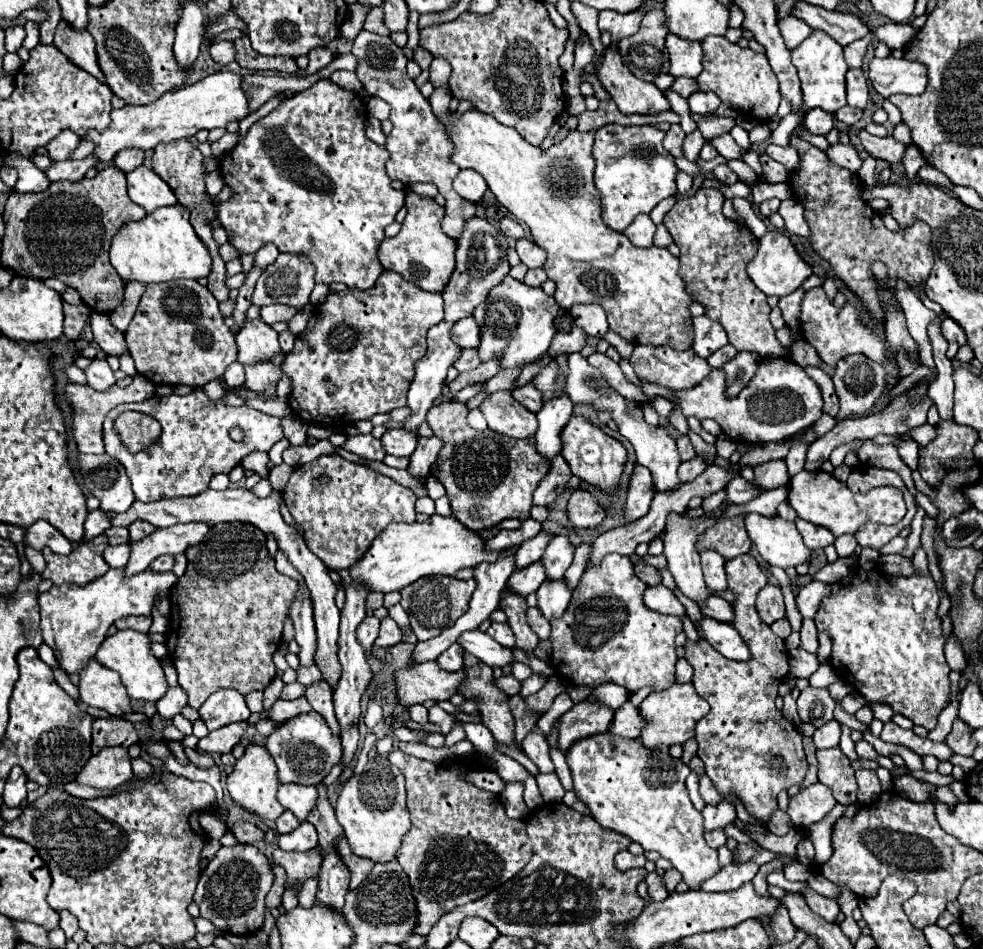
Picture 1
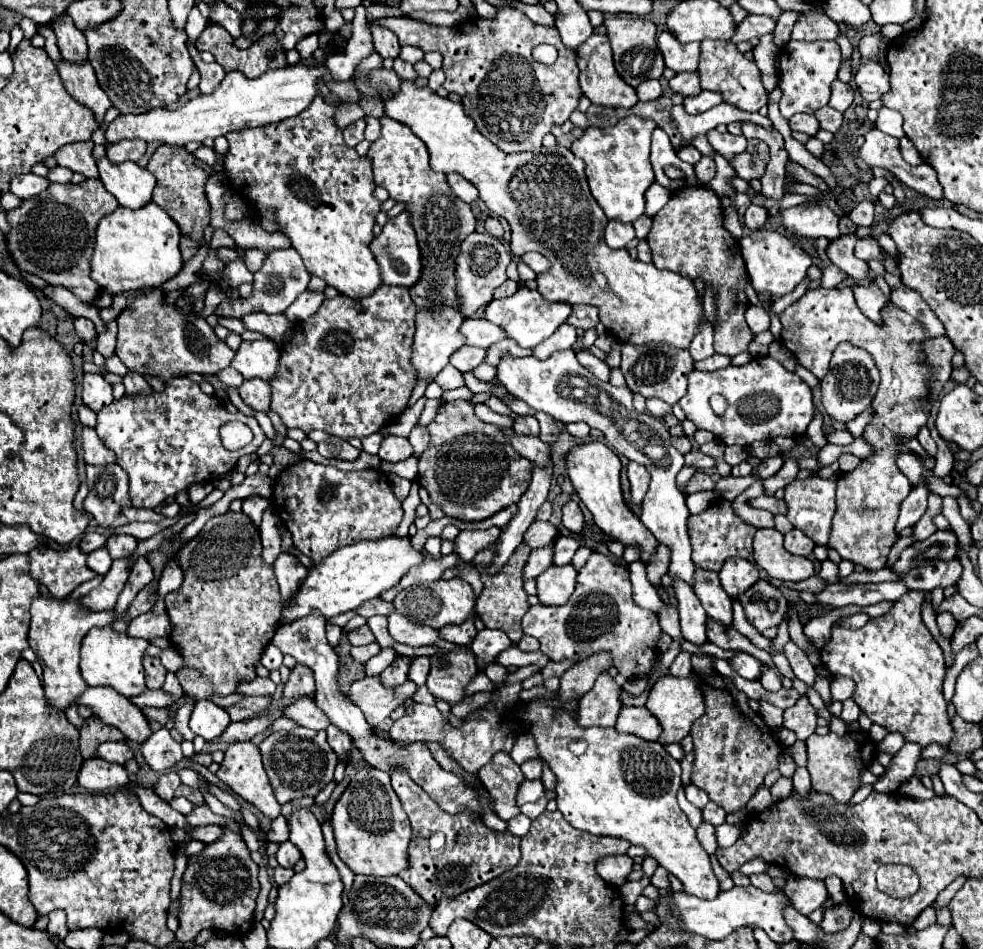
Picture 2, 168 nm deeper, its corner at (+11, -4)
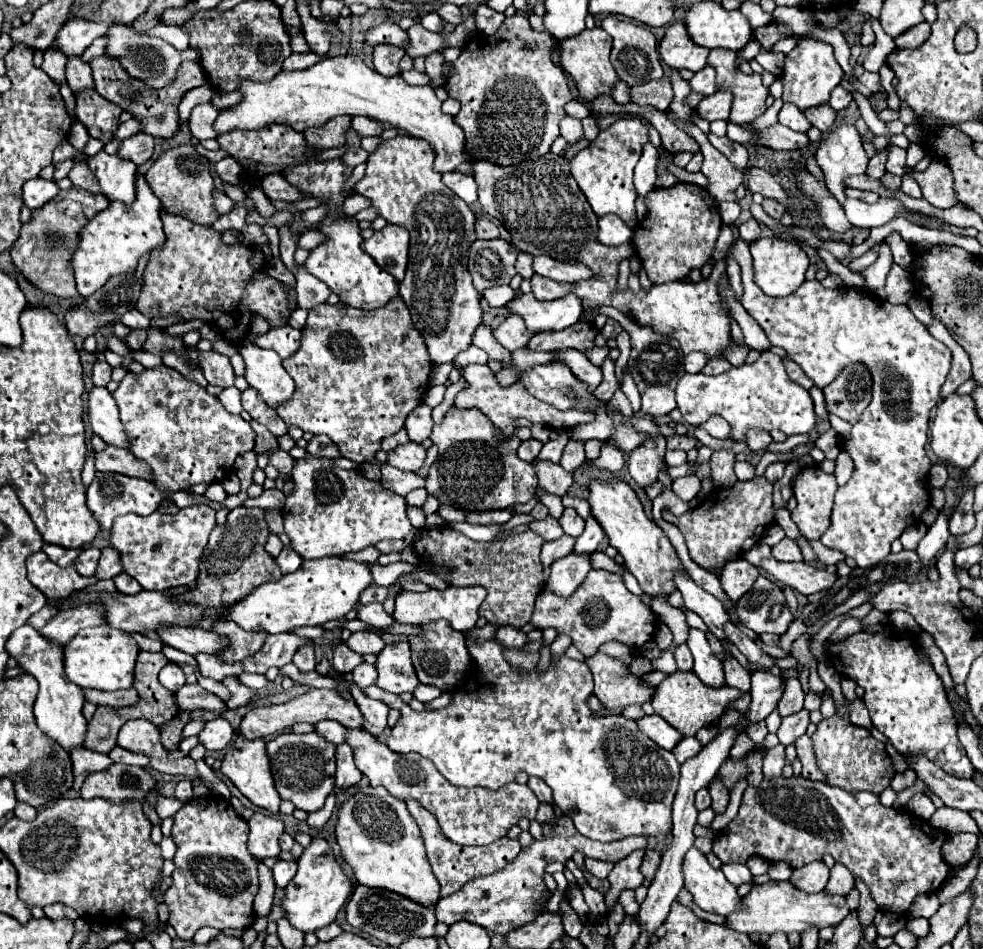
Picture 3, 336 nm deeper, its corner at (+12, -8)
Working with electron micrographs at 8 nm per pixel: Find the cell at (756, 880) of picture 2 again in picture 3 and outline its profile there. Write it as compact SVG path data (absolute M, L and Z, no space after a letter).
M731 862L731 864L725 864L725 866L721 866L721 870L723 870L723 874L725 874L725 878L731 882L731 884L735 884L735 886L741 886L741 884L753 884L753 880L751 880L751 872L749 872L749 868L745 866L745 864L735 864L735 862Z

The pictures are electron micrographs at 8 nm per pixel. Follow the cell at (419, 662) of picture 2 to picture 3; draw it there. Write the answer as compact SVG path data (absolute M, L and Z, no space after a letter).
M393 642L387 644L375 662L377 680L375 684L387 692L403 694L413 692L419 684L413 664L411 664L411 650L407 642Z

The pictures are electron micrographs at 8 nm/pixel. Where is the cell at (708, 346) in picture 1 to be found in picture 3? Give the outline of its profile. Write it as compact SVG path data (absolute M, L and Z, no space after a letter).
M693 352L693 354L685 356L685 372L689 372L689 374L701 372L705 364L707 364L707 358L699 356L699 352Z

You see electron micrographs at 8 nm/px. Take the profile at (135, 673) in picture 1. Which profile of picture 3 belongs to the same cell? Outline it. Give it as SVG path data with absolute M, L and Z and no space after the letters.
M95 626L81 630L63 648L63 666L67 678L81 688L97 690L121 690L133 688L133 668L139 654L139 646L129 632L109 626Z

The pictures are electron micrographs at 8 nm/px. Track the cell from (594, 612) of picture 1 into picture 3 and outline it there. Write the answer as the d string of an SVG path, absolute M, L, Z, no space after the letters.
M591 570L587 580L569 596L559 598L551 590L543 590L537 596L531 622L539 628L555 628L559 634L571 636L573 644L583 656L591 656L599 650L601 644L617 640L633 650L641 650L655 634L657 616L647 608L637 596L633 596L619 574L607 570Z

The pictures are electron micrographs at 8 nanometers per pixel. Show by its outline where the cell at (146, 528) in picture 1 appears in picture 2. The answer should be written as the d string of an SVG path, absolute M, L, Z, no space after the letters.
M120 534L120 536L110 536L106 542L106 548L108 548L110 556L116 560L116 558L124 558L124 556L132 554L136 550L136 544L138 544L138 540L134 536Z

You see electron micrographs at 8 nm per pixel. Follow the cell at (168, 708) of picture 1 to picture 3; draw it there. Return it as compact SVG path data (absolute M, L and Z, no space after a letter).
M167 664L161 672L159 672L159 682L171 690L171 692L177 692L183 684L185 684L185 674L181 670L179 664Z

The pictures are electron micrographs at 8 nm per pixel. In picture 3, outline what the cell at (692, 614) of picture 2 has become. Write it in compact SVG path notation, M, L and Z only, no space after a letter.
M691 628L687 646L695 658L693 672L699 676L699 680L709 688L723 688L725 686L723 662L711 652L709 642L705 638L705 632Z

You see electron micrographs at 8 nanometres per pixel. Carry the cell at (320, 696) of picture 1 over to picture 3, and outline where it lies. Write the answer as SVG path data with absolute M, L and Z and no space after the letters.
M309 640L307 644L299 646L295 656L293 656L293 664L301 670L301 672L307 672L307 670L315 670L315 644L313 640Z

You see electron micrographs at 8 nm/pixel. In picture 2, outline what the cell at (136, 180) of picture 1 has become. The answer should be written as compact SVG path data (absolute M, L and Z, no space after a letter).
M102 158L98 160L98 172L106 190L116 196L120 206L138 210L152 200L156 180L146 168L140 168L134 162L110 164Z

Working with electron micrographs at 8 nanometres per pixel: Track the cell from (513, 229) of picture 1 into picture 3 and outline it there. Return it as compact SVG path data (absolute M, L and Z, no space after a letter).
M487 218L477 220L475 232L477 232L477 238L497 238L499 236L499 228L491 220L487 220Z

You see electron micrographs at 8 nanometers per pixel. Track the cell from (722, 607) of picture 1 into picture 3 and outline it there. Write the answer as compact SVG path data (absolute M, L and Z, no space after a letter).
M727 660L725 664L725 676L727 676L727 686L749 692L751 688L751 674L737 662L737 660Z

